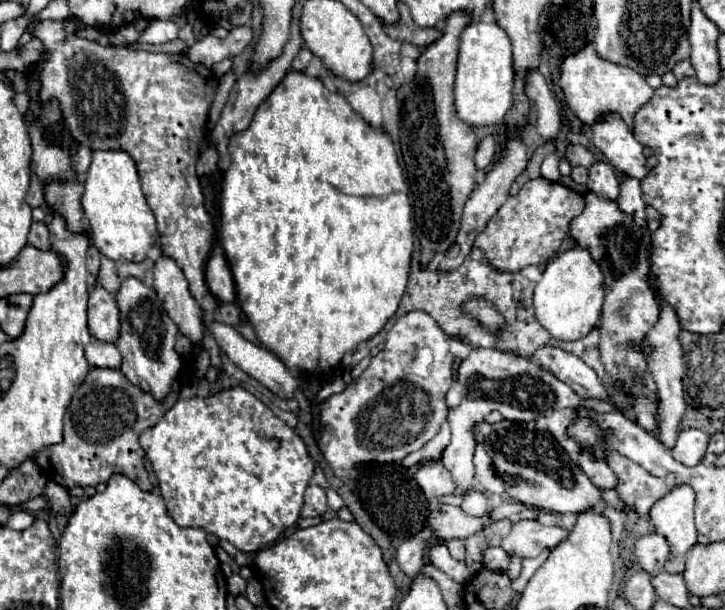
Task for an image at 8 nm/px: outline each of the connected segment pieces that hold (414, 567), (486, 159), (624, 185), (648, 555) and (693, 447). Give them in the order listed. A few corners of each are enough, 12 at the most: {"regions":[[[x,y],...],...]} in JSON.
{"regions":[[[422,529],[398,547],[396,561],[408,577],[424,565],[432,529]],[[492,135],[484,137],[476,151],[476,167],[486,169],[496,153]],[[624,175],[618,205],[646,227],[640,181]],[[658,533],[636,541],[636,559],[646,573],[660,573],[670,555]],[[700,429],[680,431],[672,457],[694,467],[706,455],[708,435]]]}

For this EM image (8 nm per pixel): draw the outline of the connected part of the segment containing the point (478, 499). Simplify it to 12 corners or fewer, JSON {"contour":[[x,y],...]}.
{"contour":[[472,491],[460,505],[468,515],[488,513],[488,499]]}

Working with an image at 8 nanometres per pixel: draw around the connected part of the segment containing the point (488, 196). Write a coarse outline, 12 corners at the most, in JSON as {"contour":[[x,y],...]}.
{"contour":[[508,141],[500,163],[486,173],[464,207],[454,243],[438,271],[462,265],[474,239],[508,199],[526,169],[526,147]]}

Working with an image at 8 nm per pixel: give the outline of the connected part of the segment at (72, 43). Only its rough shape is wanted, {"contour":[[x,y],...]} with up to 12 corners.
{"contour":[[36,21],[40,99],[136,161],[196,303],[214,225],[190,151],[216,79],[186,55]]}

